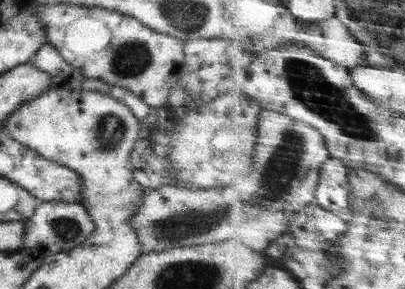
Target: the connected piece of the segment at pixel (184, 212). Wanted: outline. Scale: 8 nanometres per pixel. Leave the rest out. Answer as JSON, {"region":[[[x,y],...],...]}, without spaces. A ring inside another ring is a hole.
{"region":[[[264,111],[254,172],[244,181],[238,179],[224,188],[210,189],[182,185],[143,188],[143,198],[131,224],[144,254],[221,241],[244,242],[252,249],[264,251],[287,232],[298,212],[316,203],[322,166],[332,154],[325,135],[305,121]]]}

